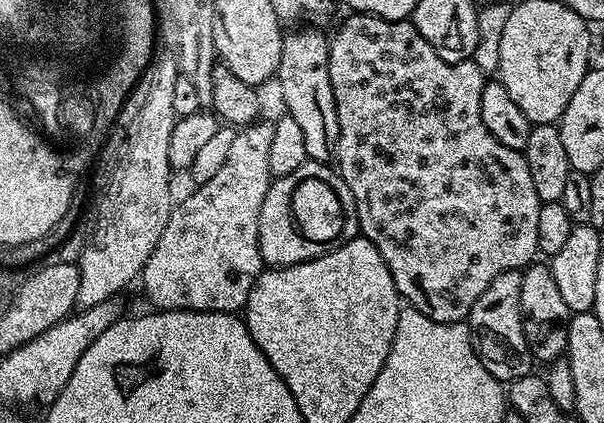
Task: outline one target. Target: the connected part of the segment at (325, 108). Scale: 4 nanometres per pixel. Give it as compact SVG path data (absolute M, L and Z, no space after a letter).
M313 27L288 32L275 76L275 83L281 86L284 110L295 117L299 129L303 129L303 145L307 147L309 159L324 164L334 158L339 137L339 121L329 77L329 45L327 35L325 39L324 33Z

